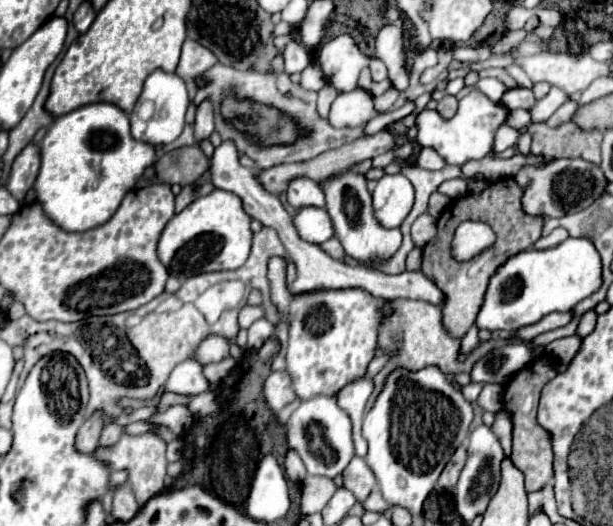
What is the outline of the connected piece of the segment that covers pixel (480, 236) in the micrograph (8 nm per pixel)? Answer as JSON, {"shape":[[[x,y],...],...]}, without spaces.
{"shape":[[[463,221],[453,237],[453,257],[467,261],[495,243],[495,233],[487,223]]]}

